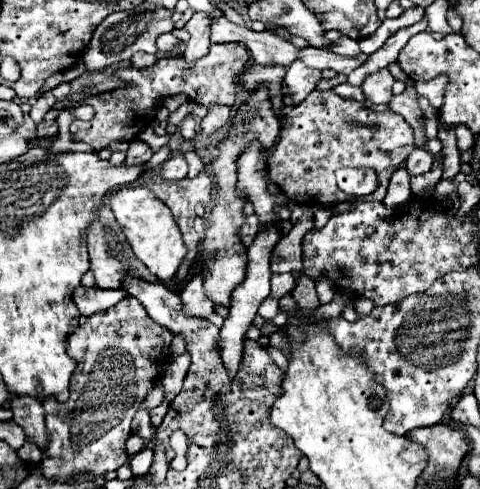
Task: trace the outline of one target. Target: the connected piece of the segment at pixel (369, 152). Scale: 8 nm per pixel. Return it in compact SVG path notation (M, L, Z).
M312 91L312 93L310 93L300 105L296 105L296 107L292 107L292 109L286 111L286 115L284 115L284 125L282 125L282 131L280 131L280 141L278 141L278 145L276 145L276 149L272 151L270 161L268 161L268 175L270 175L270 179L272 179L272 181L284 191L284 195L286 195L290 201L300 203L300 205L324 205L324 207L332 207L332 205L338 205L338 203L342 203L342 201L352 199L352 197L348 197L346 193L342 193L342 191L338 189L338 185L336 185L336 177L334 177L336 169L340 169L340 167L372 167L372 169L376 169L380 183L378 183L378 189L376 189L372 195L368 195L366 199L368 199L368 201L382 201L384 195L386 195L388 181L390 181L392 173L394 173L396 169L402 169L402 167L404 167L404 161L408 159L408 155L412 153L414 147L416 147L416 145L414 145L414 133L412 133L412 127L410 127L410 125L404 121L404 117L400 117L398 113L394 113L394 111L376 113L376 111L372 111L372 109L366 109L362 103L358 103L358 101L354 101L354 99L338 97L334 91Z

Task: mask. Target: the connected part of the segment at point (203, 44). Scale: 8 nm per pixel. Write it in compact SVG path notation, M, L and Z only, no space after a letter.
M194 13L192 19L186 23L186 31L190 33L190 41L186 43L184 59L190 63L198 61L198 57L204 57L210 47L210 25L212 17L210 13Z

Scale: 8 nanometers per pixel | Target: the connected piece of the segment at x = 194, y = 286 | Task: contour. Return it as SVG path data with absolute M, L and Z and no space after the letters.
M194 275L184 285L184 289L180 291L180 299L184 303L184 311L188 315L194 315L194 317L204 317L204 319L208 319L220 328L223 325L224 318L212 311L212 301L208 301L208 297L204 297L202 283L204 283L204 277Z

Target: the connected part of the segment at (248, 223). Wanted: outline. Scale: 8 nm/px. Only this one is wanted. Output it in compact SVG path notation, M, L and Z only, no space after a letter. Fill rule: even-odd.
M250 215L250 217L244 219L244 225L240 227L240 233L238 233L240 243L244 247L250 247L252 241L254 241L254 237L256 237L256 233L258 233L258 217L256 215Z

